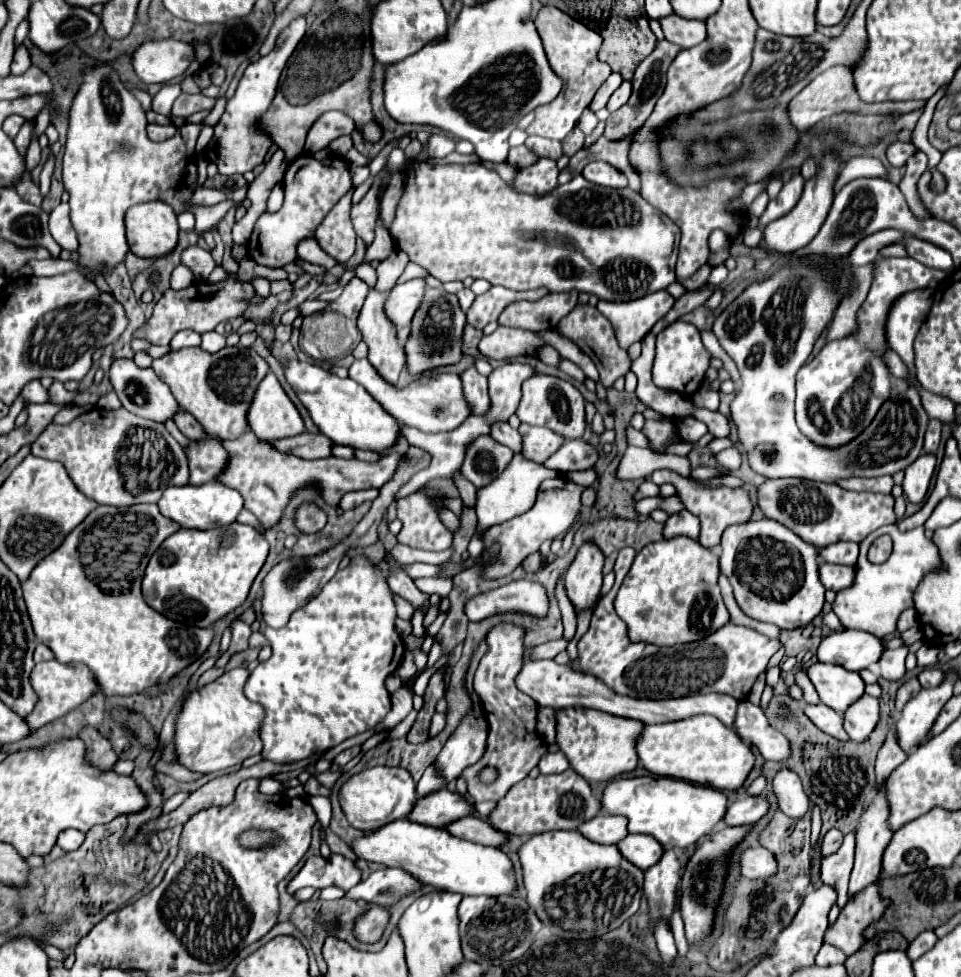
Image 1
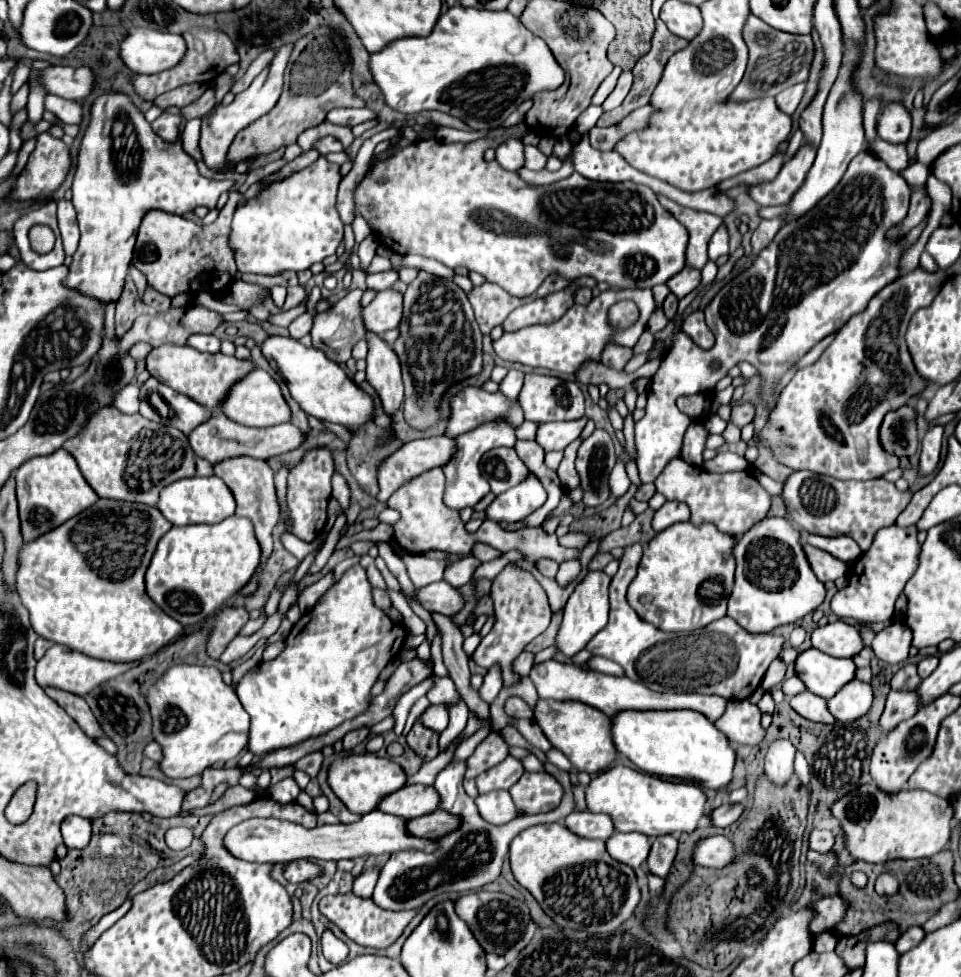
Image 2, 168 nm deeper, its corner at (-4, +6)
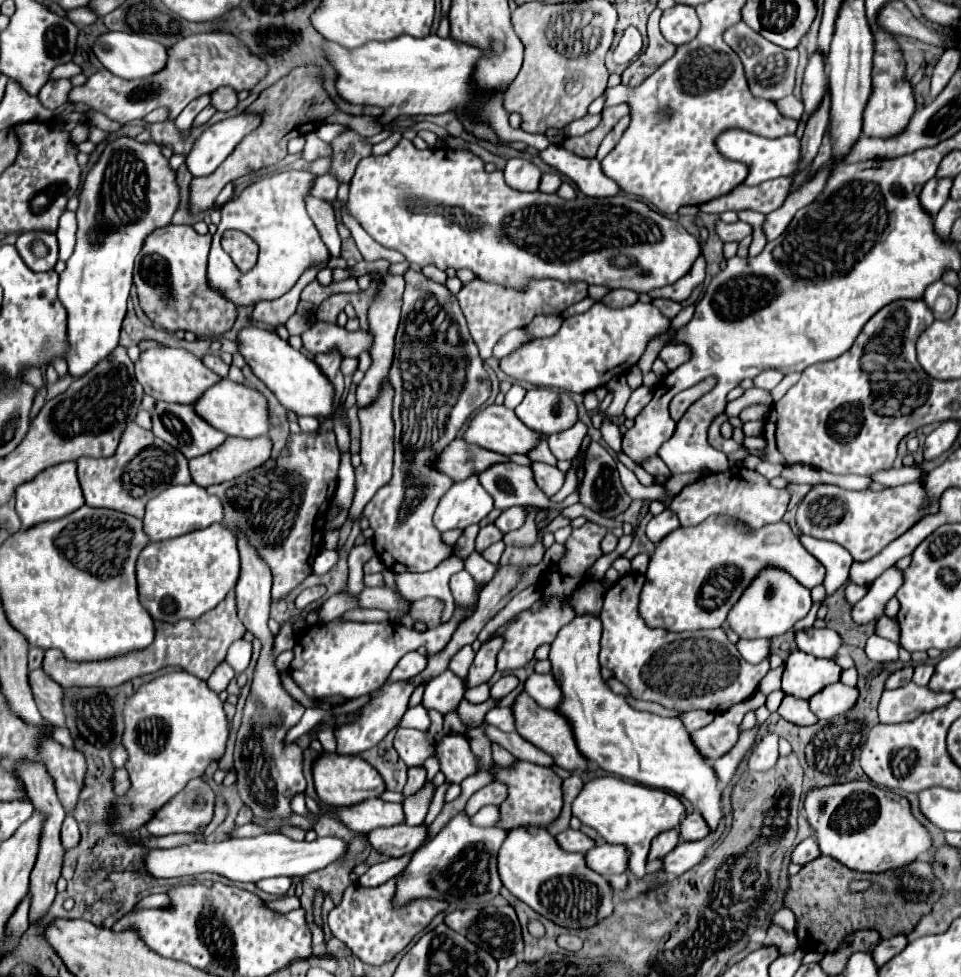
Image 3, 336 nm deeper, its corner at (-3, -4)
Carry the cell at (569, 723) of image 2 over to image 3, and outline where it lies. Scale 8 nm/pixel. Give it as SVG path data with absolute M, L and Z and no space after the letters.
M521 692L515 698L511 710L513 710L513 718L515 718L515 730L519 736L529 740L543 752L551 754L555 764L565 770L569 770L569 772L587 770L587 760L583 760L583 756L579 756L579 750L575 748L575 742L571 740L571 726L567 724L567 720L563 720L563 716L559 716L555 710L539 708L539 704L535 704L535 700L531 700L531 696L527 696L527 692Z

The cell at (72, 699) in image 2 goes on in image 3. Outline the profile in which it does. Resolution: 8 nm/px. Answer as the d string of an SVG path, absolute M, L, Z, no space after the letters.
M41 668L29 672L29 686L39 714L53 726L63 726L63 688Z

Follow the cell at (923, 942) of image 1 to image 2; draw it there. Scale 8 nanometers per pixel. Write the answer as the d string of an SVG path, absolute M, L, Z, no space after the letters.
M914 926L914 928L906 930L906 932L900 936L900 940L896 942L896 950L900 950L900 954L904 954L904 952L916 948L924 938L926 938L926 932L924 932L922 928Z

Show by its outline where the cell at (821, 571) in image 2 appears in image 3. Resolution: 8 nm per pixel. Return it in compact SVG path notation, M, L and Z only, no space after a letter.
M709 516L707 520L703 520L703 524L673 530L657 544L649 562L649 570L645 574L647 580L641 592L639 612L651 628L667 628L671 632L721 628L725 624L727 612L741 598L745 588L759 576L763 568L769 566L785 570L805 588L813 588L823 582L823 566L803 548L799 536L793 534L787 522L781 520L759 530L747 530L741 522L733 522L725 516Z

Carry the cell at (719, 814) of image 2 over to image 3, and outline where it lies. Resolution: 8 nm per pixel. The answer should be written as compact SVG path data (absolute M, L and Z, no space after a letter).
M699 812L687 814L679 824L679 836L683 840L701 840L707 836L707 824L699 816Z

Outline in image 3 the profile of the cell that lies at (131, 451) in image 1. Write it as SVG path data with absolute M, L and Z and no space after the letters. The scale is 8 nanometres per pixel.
M129 424L115 456L111 458L79 458L77 474L85 504L93 508L111 508L117 512L131 514L135 518L143 516L147 500L155 498L169 486L191 484L187 458L167 442L159 440L151 430L143 430L137 424Z

